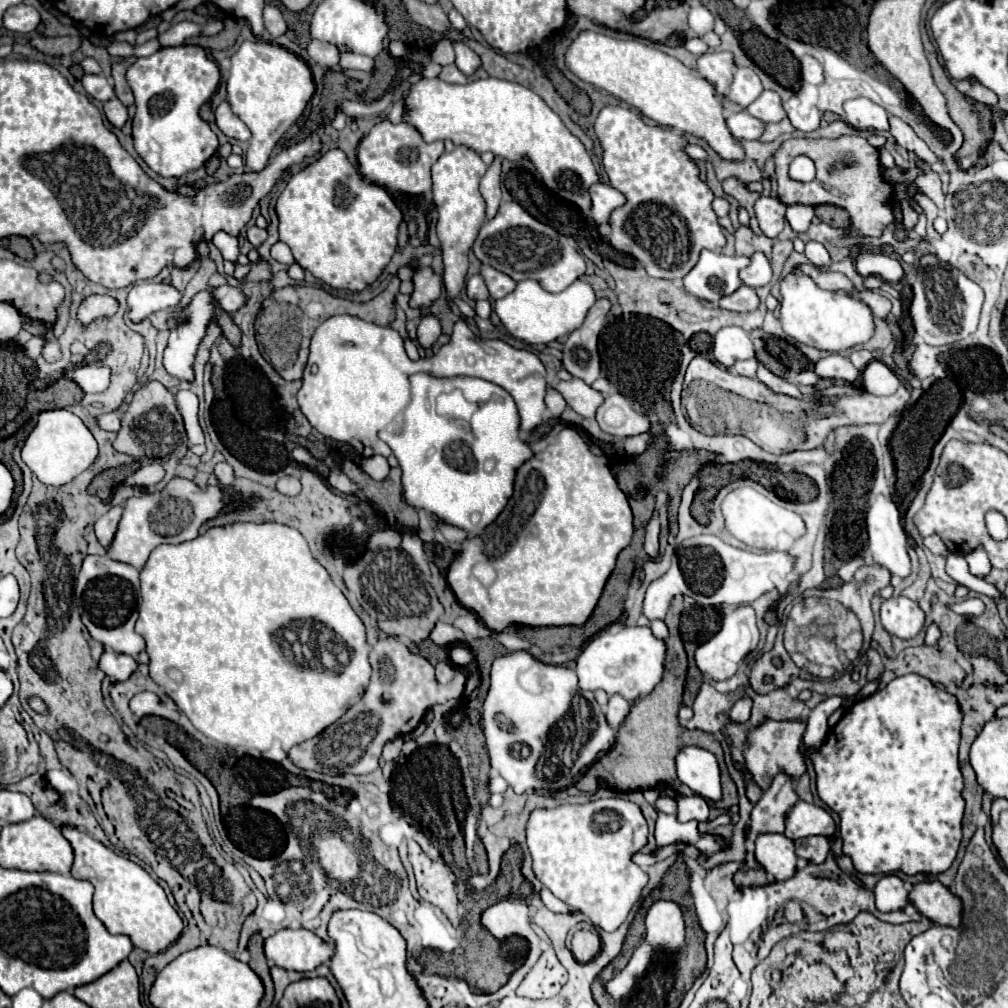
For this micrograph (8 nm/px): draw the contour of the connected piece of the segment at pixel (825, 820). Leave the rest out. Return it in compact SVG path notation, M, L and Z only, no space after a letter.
M796 802L786 814L784 836L792 840L806 836L832 836L834 832L836 832L836 824L832 816L816 804Z

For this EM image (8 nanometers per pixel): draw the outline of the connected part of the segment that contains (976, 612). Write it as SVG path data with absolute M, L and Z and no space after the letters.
M968 598L960 603L950 605L949 608L967 618L978 617L984 610L985 605L979 598Z

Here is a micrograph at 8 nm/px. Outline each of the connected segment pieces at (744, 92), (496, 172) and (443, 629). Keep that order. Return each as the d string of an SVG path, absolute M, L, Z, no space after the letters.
M738 68L734 74L734 82L730 86L730 92L728 92L728 100L746 108L748 104L752 104L760 96L762 90L764 90L762 82L756 76L756 72L752 72L752 68Z
M496 158L492 162L492 166L488 168L488 172L484 174L482 182L480 182L480 192L486 200L486 220L490 220L492 216L496 216L498 206L500 206L500 158Z
M442 620L436 622L436 626L434 626L432 634L430 634L430 640L434 644L438 644L438 646L448 646L448 644L454 644L454 642L464 642L464 638L466 636L464 636L462 630L454 628L452 624L446 624Z

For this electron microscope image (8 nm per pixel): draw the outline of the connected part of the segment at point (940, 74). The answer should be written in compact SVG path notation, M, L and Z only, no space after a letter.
M924 36L924 48L926 48L926 56L928 56L928 62L930 62L930 68L932 68L934 82L936 82L936 86L938 86L938 90L944 94L944 98L946 98L948 114L950 114L950 118L954 120L954 124L956 124L956 126L962 130L962 134L964 134L964 142L962 142L962 146L960 146L960 150L958 150L956 154L958 154L960 158L970 156L970 154L980 154L980 156L982 156L982 146L984 146L984 144L992 138L992 134L994 134L994 126L992 126L994 112L990 110L990 106L980 104L980 102L976 102L976 100L964 96L964 94L960 94L960 92L950 84L950 80L948 80L944 68L942 68L940 62L938 62L936 48L932 46L932 42L930 42L928 36Z

